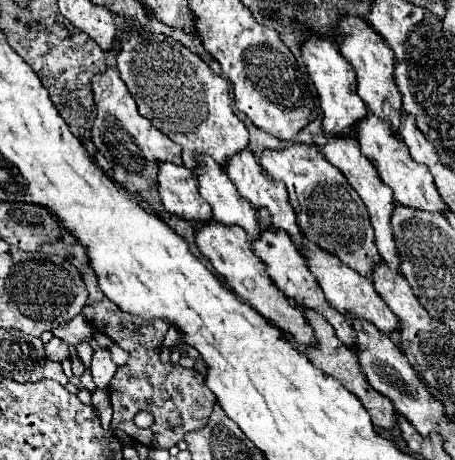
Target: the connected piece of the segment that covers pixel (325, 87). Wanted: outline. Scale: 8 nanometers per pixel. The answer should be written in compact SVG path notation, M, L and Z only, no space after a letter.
M308 34L306 42L300 46L304 64L308 68L310 80L316 86L320 108L324 112L322 118L322 130L330 134L354 134L352 124L362 120L366 116L366 104L356 94L356 74L354 68L348 64L348 60L338 52L334 42L330 38L322 38L318 34Z

